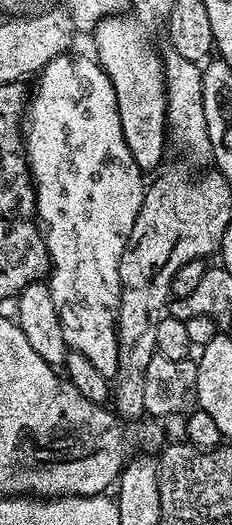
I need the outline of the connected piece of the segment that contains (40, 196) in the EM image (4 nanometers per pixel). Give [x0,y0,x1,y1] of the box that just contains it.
[20,53,146,380]

